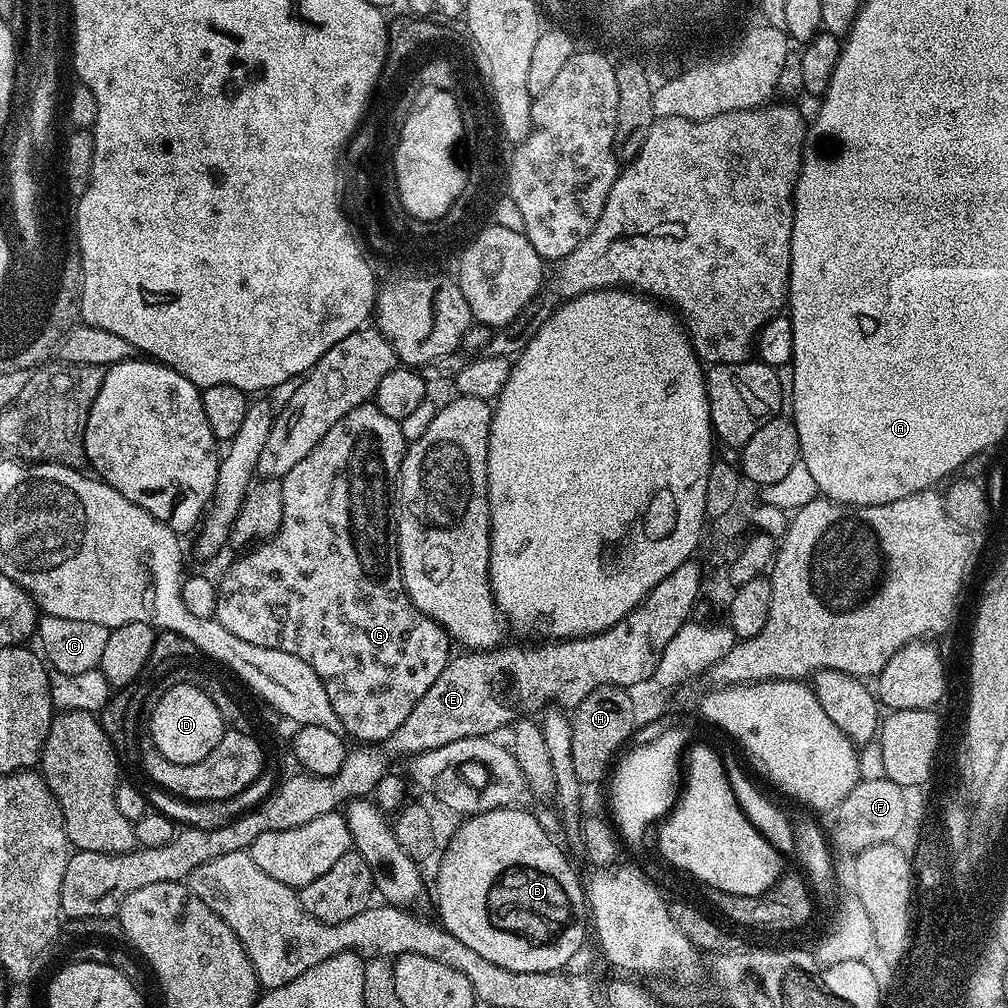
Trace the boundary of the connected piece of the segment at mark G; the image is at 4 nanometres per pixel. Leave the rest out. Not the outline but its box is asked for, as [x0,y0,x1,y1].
[214,402,454,736]

